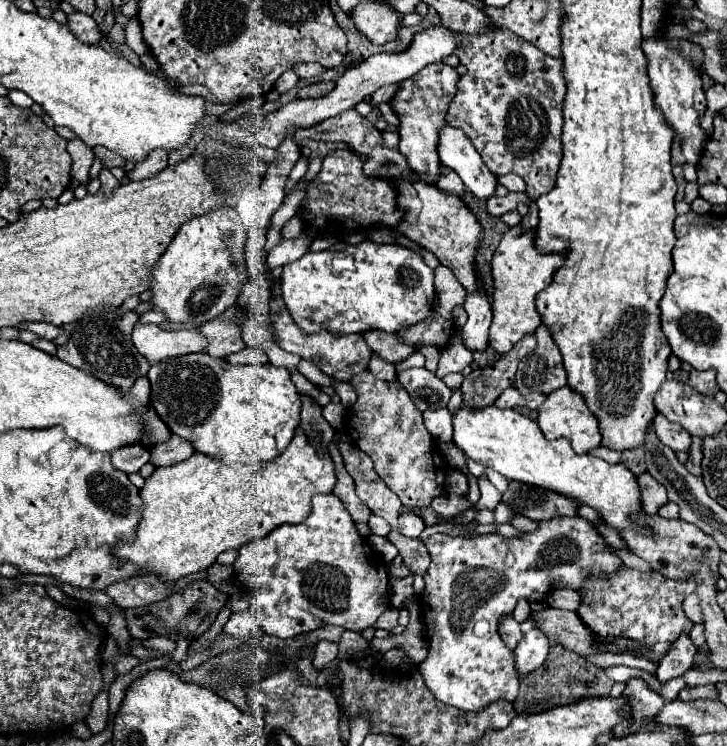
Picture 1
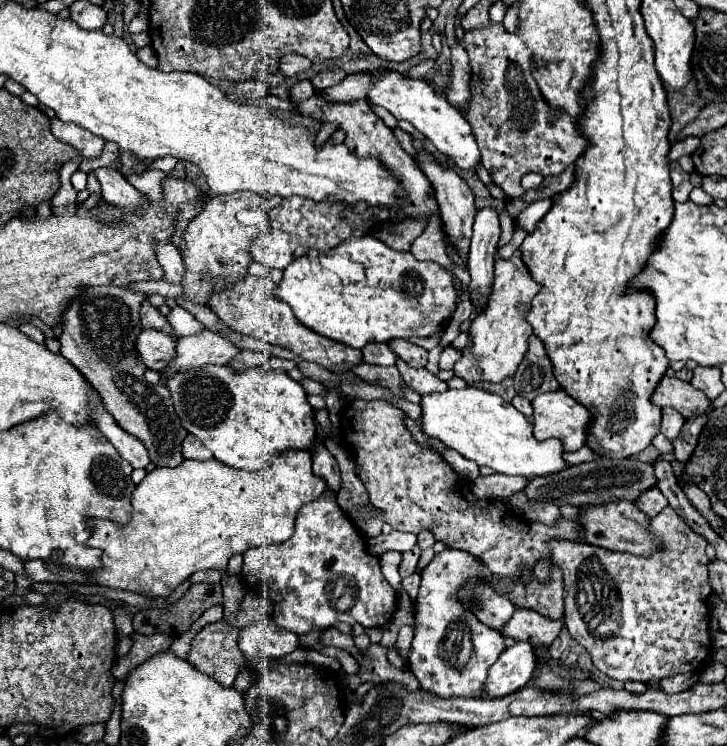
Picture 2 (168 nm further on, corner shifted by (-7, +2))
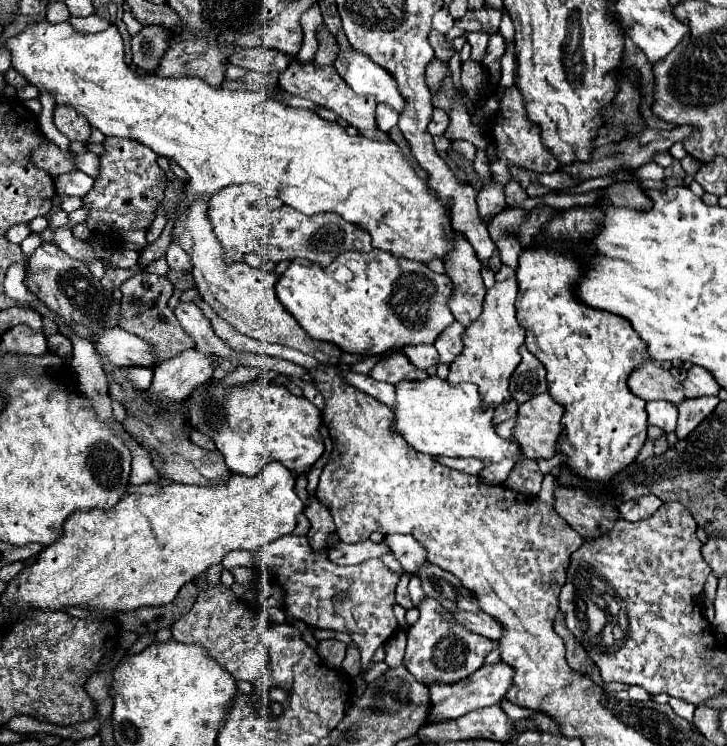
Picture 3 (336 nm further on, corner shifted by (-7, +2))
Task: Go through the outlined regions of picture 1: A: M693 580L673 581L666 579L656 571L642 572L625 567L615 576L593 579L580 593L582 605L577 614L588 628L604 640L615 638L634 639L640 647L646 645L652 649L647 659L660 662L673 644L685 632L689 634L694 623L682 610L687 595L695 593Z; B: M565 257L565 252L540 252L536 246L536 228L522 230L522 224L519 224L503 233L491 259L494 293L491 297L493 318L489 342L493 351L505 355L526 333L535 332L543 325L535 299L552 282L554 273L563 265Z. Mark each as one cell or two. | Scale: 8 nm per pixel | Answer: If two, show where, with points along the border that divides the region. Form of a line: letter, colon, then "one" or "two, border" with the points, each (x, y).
A: one
B: one

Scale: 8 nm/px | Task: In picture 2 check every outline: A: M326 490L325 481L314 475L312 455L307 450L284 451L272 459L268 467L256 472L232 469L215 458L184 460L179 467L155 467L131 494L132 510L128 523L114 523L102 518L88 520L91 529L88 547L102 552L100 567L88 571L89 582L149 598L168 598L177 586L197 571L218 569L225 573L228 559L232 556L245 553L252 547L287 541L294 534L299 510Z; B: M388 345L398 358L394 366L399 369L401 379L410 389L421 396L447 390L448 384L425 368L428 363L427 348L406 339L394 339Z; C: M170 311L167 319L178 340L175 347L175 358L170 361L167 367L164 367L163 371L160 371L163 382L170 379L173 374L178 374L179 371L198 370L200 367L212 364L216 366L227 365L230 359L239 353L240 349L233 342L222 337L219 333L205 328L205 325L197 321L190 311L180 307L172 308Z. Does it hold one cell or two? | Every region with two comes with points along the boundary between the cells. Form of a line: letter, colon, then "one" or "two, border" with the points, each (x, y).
A: one
B: two, border (398, 358), (411, 366), (424, 368)
C: two, border (205, 328), (195, 334), (178, 338)

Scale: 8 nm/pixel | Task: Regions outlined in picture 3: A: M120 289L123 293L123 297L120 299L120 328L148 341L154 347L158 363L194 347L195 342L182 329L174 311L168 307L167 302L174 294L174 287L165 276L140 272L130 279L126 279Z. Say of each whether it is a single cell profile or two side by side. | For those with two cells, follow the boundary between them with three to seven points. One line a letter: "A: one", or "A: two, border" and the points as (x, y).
A: one

